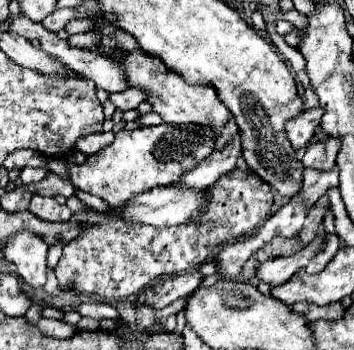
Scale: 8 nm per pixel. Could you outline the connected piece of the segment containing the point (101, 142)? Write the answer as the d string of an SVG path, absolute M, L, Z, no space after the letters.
M99 133L99 135L87 135L87 137L81 137L75 145L77 151L81 151L83 155L91 157L95 155L99 149L103 149L105 145L109 145L113 141L113 133Z

